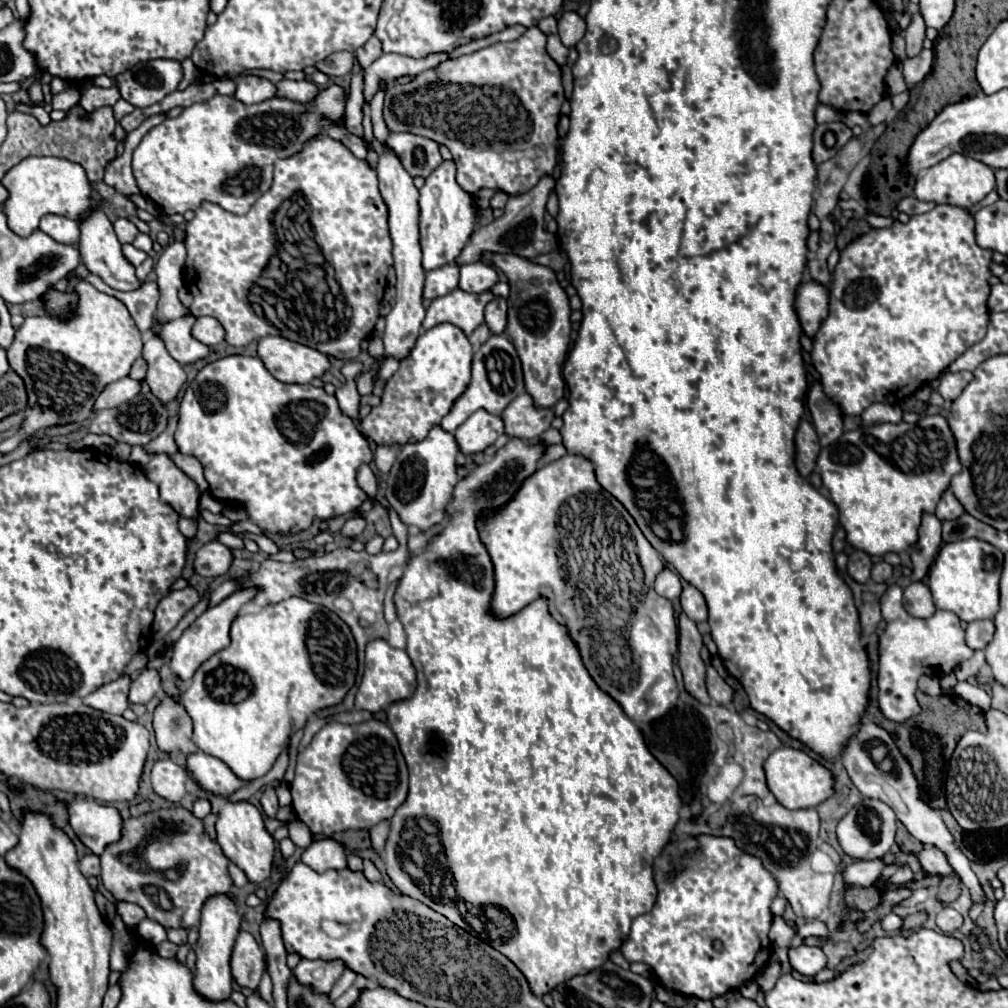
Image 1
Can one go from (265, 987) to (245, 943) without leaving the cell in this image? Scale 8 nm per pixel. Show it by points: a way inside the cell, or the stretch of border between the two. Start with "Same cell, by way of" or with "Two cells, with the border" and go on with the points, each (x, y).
Two cells, with the border (258, 990), (261, 978), (265, 973), (265, 960), (263, 956), (264, 954)

